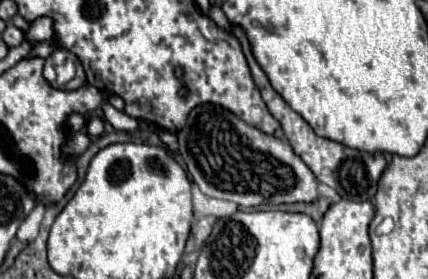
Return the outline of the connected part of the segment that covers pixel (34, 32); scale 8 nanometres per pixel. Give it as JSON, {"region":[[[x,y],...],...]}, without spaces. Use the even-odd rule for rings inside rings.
{"region":[[[43,16],[43,18],[33,20],[29,32],[25,34],[25,38],[27,38],[27,40],[35,40],[35,42],[51,40],[51,38],[53,38],[53,22],[51,22],[51,18]]]}

